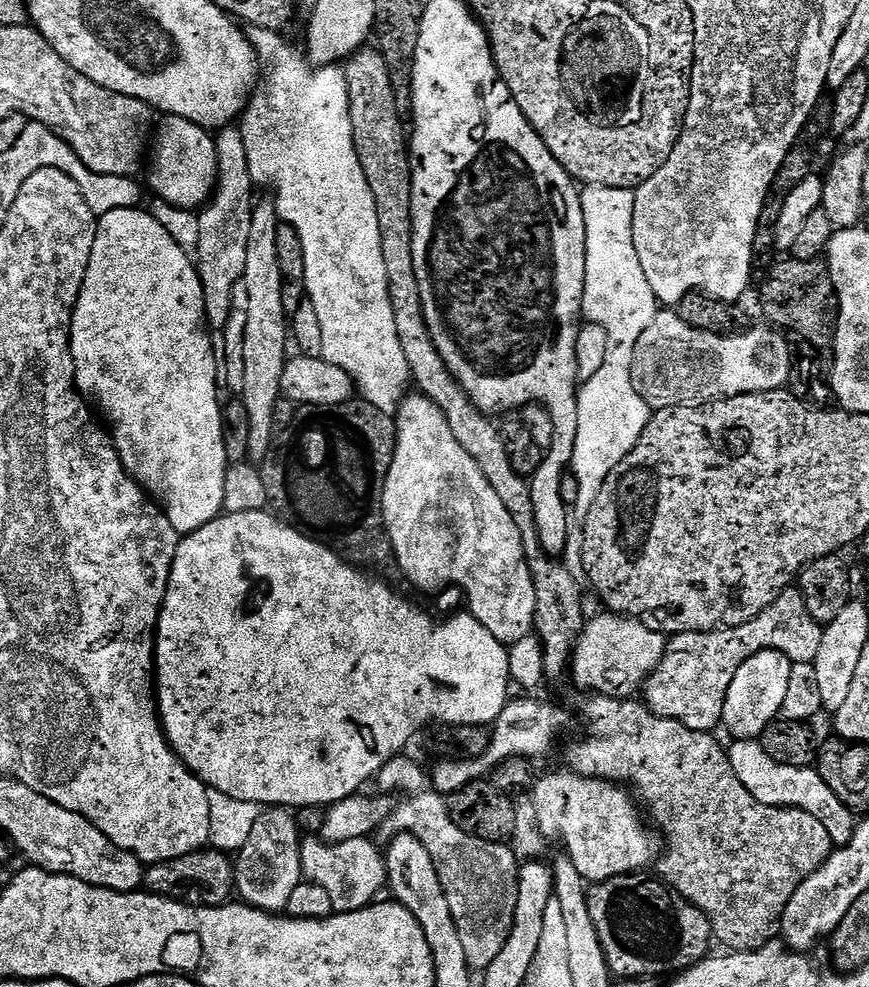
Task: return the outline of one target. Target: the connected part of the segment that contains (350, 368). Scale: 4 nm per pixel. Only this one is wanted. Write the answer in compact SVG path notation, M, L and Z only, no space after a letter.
M248 28L247 38L254 45L257 53L263 54L272 63L272 73L267 73L266 80L272 85L268 88L268 96L272 99L272 129L264 132L255 141L248 145L248 169L252 175L253 185L273 184L276 187L274 203L276 212L283 223L295 228L302 238L302 250L306 254L306 298L314 306L318 313L318 322L322 326L322 359L338 366L338 370L344 370L350 374L353 385L358 389L363 399L369 400L382 414L390 414L395 417L400 403L404 400L406 389L409 387L410 377L406 354L402 354L402 342L398 342L398 326L394 326L394 310L390 307L390 290L386 286L386 261L382 258L382 230L378 224L378 210L374 202L374 194L370 194L370 182L366 182L366 174L362 174L362 162L358 162L358 154L354 150L354 130L350 126L350 98L348 97L348 83L344 77L343 67L340 66L316 66L309 64L305 53L300 52L290 45L284 44L284 36L279 32L262 30L261 28Z

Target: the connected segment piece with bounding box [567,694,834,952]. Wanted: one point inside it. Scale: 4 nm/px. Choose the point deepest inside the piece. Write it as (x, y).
(739, 861)

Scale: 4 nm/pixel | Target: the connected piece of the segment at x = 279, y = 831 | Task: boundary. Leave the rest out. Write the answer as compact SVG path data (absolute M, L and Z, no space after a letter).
M279 806L261 811L258 822L246 846L242 846L234 860L236 870L235 895L243 903L263 912L280 914L287 909L294 890L304 880L304 871L300 861L302 833L296 826L295 815L289 809Z

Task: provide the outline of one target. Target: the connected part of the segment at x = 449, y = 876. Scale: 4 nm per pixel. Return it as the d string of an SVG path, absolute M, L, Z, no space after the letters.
M435 790L427 791L414 793L405 804L400 804L397 808L395 805L382 825L382 832L388 838L397 834L418 838L418 842L422 842L422 846L430 852L430 858L434 858L434 870L438 870L438 882L442 882L442 890L446 892L446 903L450 906L454 926L458 926L458 938L462 938L462 950L466 950L466 962L473 970L485 970L501 953L510 937L511 927L514 926L522 864L507 843L486 842L458 830L448 813L447 799Z

